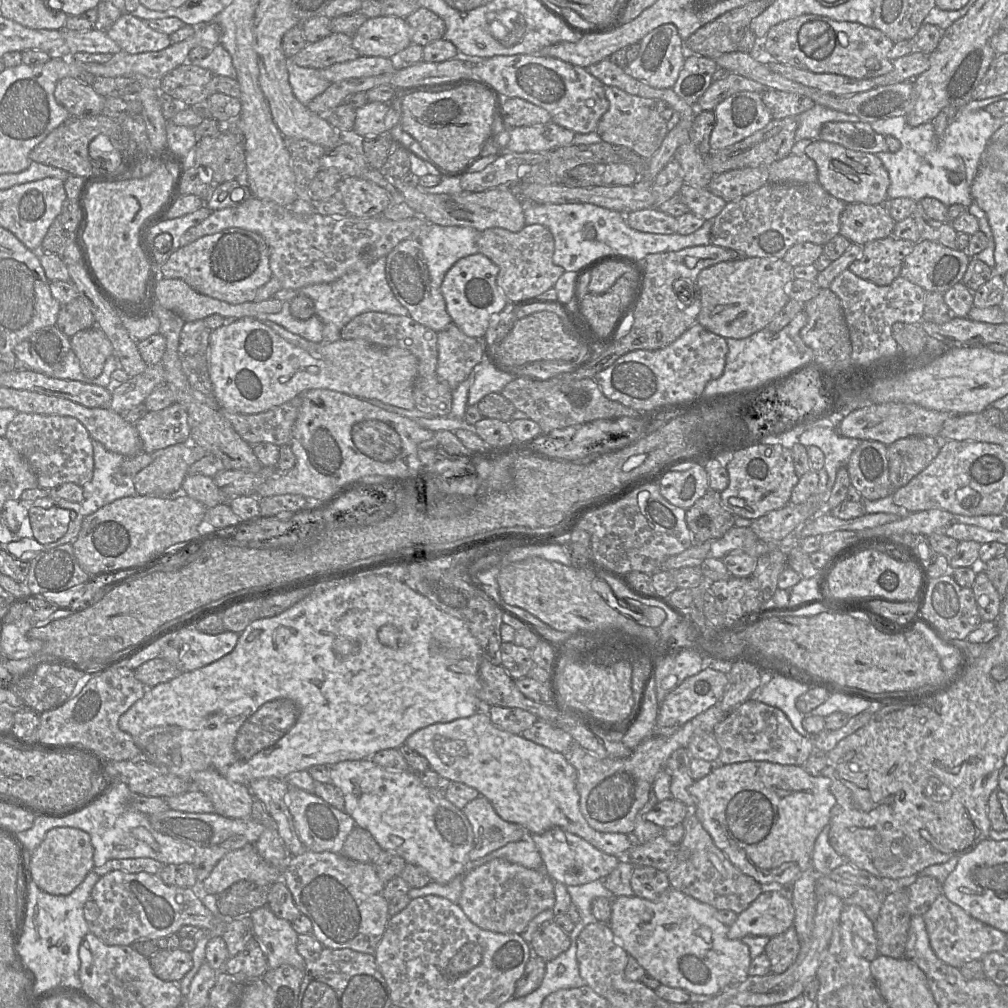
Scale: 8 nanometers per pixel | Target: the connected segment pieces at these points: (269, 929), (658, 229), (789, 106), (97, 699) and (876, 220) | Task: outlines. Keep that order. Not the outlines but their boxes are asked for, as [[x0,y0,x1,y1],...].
[[249,905,307,970],[625,208,677,234],[761,89,815,119],[38,665,147,761],[839,204,895,246]]

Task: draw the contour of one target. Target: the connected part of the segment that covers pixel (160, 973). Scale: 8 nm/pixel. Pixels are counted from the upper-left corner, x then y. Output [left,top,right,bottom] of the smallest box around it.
[148,949,193,983]

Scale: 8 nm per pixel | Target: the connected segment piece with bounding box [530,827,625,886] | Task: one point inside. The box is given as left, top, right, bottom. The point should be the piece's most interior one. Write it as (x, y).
(567, 858)

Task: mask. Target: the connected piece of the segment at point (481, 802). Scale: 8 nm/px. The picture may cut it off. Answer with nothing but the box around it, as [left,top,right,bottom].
[462,795,528,861]

